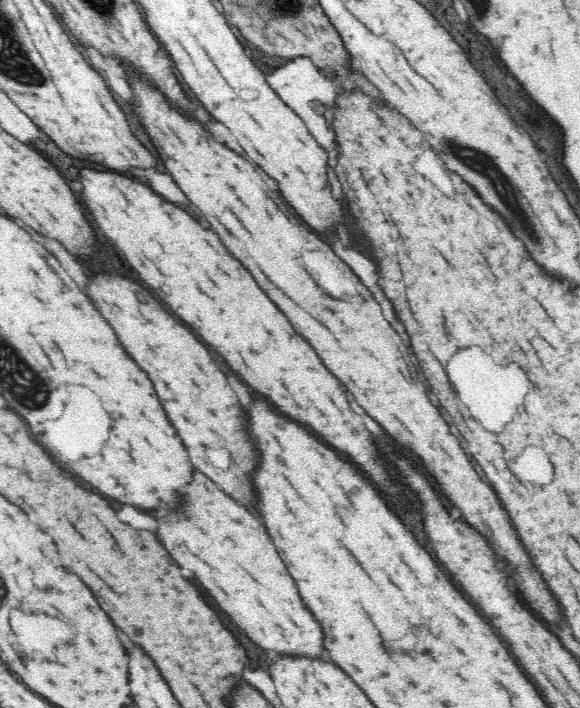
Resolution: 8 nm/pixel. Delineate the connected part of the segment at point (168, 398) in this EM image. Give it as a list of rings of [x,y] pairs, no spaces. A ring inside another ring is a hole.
[[[102,268],[88,270],[88,280],[90,280],[86,284],[88,296],[92,298],[94,306],[100,310],[100,314],[112,324],[122,346],[132,356],[132,360],[136,360],[136,364],[144,372],[148,372],[172,426],[180,434],[180,438],[190,454],[194,468],[200,470],[202,474],[208,474],[208,478],[212,478],[218,486],[224,486],[224,490],[228,490],[228,494],[232,494],[232,498],[236,498],[238,502],[244,502],[244,506],[248,506],[248,510],[252,510],[252,496],[250,496],[252,486],[248,486],[248,470],[252,470],[252,462],[248,462],[248,460],[252,460],[252,446],[248,446],[248,438],[244,438],[244,430],[240,430],[240,426],[244,426],[244,418],[240,418],[240,402],[238,402],[234,390],[230,388],[226,374],[216,366],[216,362],[212,364],[208,348],[202,342],[198,342],[198,338],[188,328],[178,324],[150,292],[144,290],[134,280],[120,276],[120,274],[110,274],[108,270],[102,270]],[[220,452],[230,454],[232,464],[224,464],[220,468]],[[220,470],[230,470],[230,472],[234,472],[230,476],[240,476],[240,478],[226,478],[226,476],[220,478]]]

